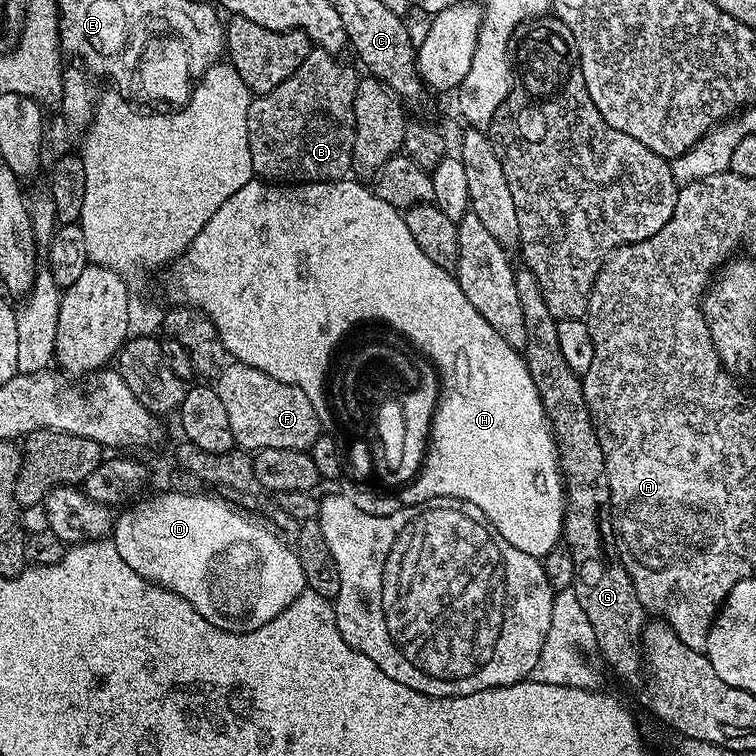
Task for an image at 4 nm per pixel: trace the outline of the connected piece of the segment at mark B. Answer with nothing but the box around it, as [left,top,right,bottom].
[248,47,358,184]

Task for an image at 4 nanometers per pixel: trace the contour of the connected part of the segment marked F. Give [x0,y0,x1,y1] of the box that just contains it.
[214,362,322,452]

